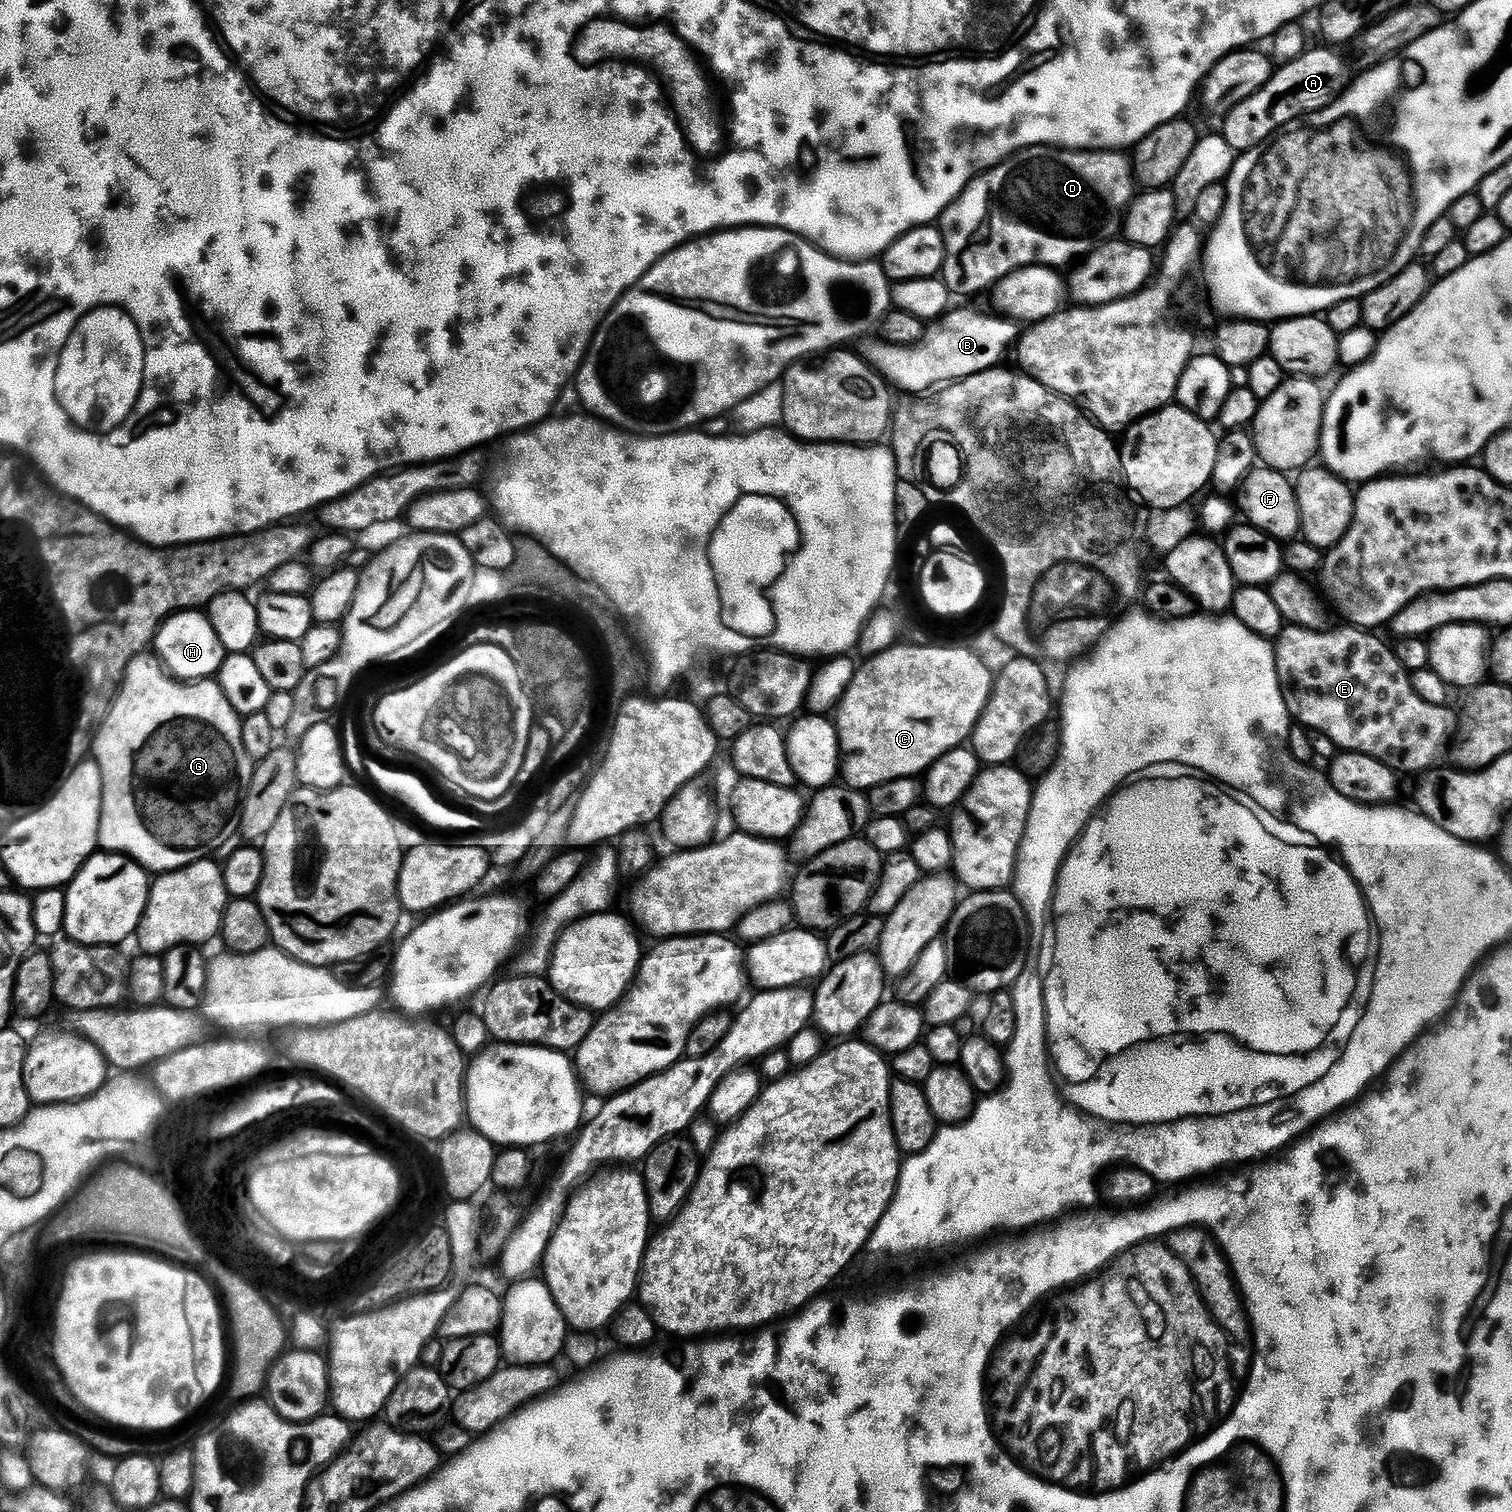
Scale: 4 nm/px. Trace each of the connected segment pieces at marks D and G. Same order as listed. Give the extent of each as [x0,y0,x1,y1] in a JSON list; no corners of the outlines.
[[938,148,1138,294],[94,655,254,874]]

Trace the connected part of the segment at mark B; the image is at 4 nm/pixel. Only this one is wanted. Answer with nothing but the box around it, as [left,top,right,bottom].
[863,308,1017,394]

